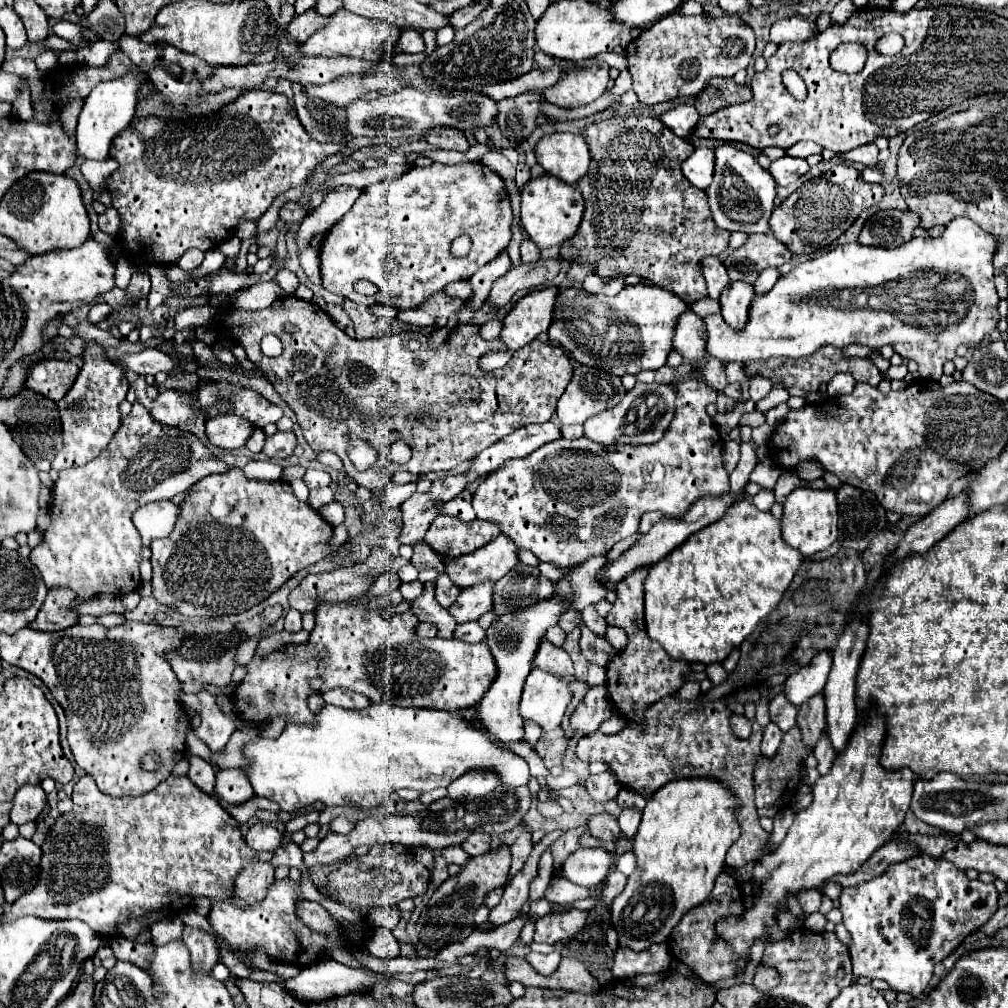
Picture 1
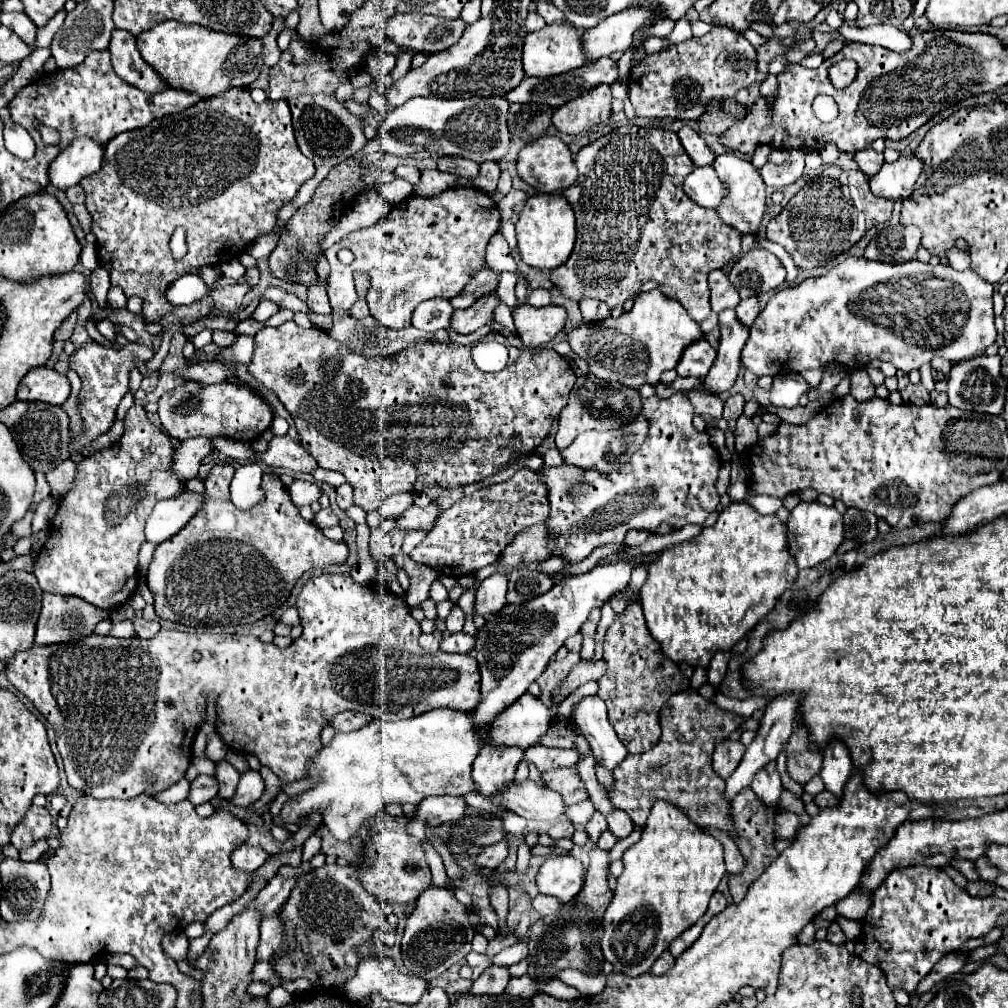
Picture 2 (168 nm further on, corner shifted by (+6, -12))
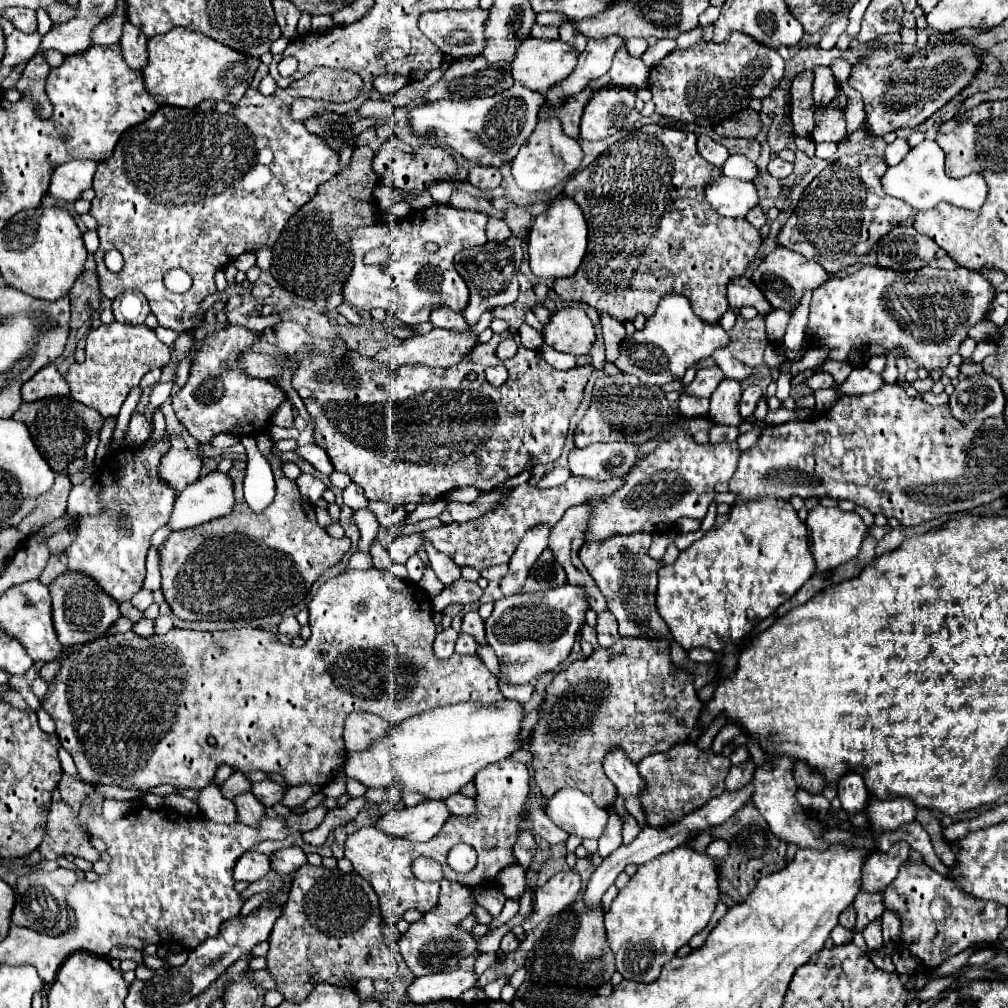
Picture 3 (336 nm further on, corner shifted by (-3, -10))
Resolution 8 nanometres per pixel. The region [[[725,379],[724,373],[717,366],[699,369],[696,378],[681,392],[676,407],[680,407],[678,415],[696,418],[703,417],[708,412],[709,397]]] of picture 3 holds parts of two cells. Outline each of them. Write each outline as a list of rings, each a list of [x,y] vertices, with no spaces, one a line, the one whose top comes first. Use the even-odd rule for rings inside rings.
[[[717,366],[699,369],[692,383],[683,389],[683,392],[696,395],[696,397],[709,398],[725,379],[724,373]]]
[[[681,392],[676,407],[680,407],[678,415],[688,418],[703,417],[708,412],[709,398],[696,397],[696,395]]]

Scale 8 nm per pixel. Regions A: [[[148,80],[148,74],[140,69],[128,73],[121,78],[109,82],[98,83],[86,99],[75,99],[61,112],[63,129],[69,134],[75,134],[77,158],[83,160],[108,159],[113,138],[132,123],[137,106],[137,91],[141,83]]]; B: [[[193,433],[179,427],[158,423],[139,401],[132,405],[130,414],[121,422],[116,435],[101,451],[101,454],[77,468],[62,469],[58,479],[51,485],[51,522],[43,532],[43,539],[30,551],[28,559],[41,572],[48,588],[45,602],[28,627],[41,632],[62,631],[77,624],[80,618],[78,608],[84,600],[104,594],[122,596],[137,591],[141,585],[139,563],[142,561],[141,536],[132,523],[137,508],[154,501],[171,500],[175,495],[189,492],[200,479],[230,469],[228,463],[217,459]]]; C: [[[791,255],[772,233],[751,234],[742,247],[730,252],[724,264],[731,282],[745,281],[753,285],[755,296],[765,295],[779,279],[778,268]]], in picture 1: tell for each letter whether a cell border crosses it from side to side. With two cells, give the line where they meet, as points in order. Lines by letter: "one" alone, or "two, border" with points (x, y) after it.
A: two, border (84, 100), (78, 114), (75, 133)
B: two, border (48, 589), (54, 586), (65, 586), (83, 600)
C: two, border (777, 268), (775, 266), (765, 268), (752, 284)

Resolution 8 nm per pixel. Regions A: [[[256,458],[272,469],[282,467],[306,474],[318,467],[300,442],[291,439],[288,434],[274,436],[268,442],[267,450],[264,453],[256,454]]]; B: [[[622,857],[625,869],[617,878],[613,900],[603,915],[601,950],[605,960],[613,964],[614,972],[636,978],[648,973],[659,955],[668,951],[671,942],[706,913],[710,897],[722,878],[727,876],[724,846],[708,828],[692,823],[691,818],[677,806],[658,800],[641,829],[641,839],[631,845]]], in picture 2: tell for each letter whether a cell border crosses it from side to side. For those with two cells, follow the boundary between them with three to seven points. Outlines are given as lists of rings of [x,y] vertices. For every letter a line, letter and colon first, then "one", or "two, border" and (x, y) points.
A: one
B: one

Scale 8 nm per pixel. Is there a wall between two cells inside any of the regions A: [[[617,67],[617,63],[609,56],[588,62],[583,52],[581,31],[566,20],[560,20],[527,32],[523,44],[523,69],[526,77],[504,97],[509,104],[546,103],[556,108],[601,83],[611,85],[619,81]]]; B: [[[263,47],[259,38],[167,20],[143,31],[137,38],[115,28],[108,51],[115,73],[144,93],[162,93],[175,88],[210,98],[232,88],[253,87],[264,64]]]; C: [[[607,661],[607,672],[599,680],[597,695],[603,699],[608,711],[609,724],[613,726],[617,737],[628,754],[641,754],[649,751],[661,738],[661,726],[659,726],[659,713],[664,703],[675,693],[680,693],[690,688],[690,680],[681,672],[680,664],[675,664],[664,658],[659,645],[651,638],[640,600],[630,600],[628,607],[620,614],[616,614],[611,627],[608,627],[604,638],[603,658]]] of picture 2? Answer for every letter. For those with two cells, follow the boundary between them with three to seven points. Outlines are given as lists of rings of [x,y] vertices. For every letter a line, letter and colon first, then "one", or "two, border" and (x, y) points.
A: two, border (588, 62), (574, 69), (551, 76), (526, 76)
B: two, border (136, 38), (138, 52), (171, 87)
C: one

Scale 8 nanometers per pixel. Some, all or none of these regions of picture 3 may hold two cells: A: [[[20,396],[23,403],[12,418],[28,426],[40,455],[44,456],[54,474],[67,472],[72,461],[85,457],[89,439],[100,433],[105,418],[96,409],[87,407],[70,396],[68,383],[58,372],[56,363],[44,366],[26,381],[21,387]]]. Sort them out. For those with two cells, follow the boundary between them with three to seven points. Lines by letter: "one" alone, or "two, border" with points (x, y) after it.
A: two, border (69, 396), (47, 396), (23, 402)

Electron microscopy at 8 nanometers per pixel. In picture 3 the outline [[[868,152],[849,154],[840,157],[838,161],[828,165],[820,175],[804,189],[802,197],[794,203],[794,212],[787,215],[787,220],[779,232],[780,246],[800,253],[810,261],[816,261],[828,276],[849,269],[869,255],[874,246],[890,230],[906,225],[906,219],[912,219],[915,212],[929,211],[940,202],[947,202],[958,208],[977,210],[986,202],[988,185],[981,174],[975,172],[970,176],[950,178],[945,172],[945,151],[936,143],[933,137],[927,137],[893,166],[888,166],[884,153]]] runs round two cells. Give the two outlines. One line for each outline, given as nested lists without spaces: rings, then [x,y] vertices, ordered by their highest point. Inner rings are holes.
[[[927,137],[896,165],[889,166],[881,177],[882,187],[891,197],[901,199],[912,206],[915,212],[929,211],[940,202],[947,202],[958,208],[977,210],[986,202],[988,185],[981,174],[950,178],[945,172],[945,151],[933,137]]]
[[[866,153],[844,155],[815,177],[777,236],[780,246],[816,261],[828,276],[858,264],[890,230],[914,217],[912,206],[884,192],[881,177],[889,167],[885,154]]]

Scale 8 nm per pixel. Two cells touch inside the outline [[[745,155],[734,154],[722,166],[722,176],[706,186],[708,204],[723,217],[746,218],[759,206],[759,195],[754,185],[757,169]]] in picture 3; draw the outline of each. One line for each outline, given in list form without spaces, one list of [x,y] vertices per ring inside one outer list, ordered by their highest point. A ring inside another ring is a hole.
[[[730,154],[721,170],[724,176],[754,182],[757,177],[756,167],[755,163],[745,155]]]
[[[724,176],[706,186],[708,204],[723,217],[746,218],[759,206],[759,195],[752,181]]]

